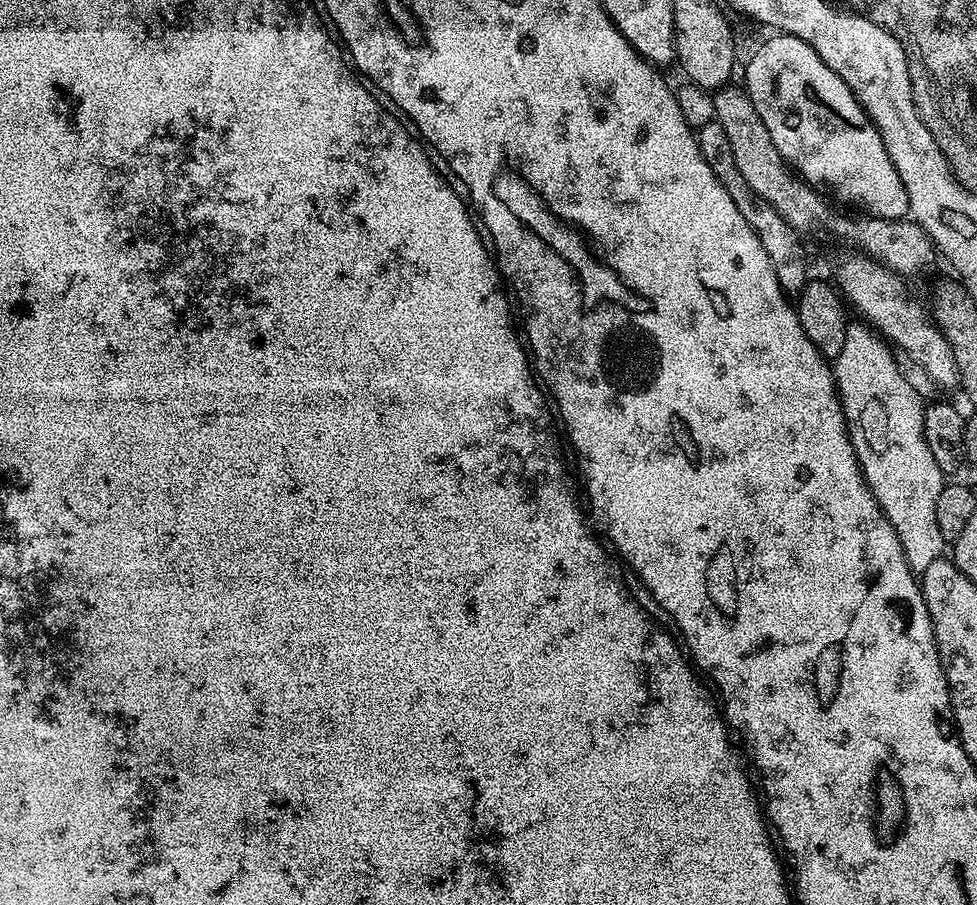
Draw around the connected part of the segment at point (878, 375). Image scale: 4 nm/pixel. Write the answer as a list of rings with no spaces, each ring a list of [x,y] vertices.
[[[849,323],[842,354],[835,358],[836,390],[868,489],[884,516],[896,527],[906,560],[919,574],[930,562],[941,559],[940,551],[946,548],[934,511],[946,474],[934,460],[924,437],[925,401],[906,382],[888,341],[867,323],[859,323]]]

